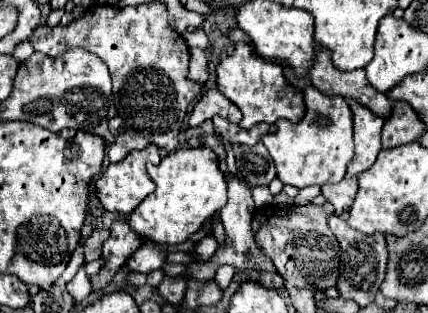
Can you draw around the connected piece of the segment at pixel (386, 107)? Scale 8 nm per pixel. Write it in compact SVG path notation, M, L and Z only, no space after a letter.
M324 47L316 49L316 61L310 69L310 81L312 85L322 91L328 97L340 95L340 97L350 97L368 107L372 113L380 115L386 119L386 115L392 113L392 101L376 91L366 79L364 79L364 69L356 71L340 71L332 65L330 51Z

